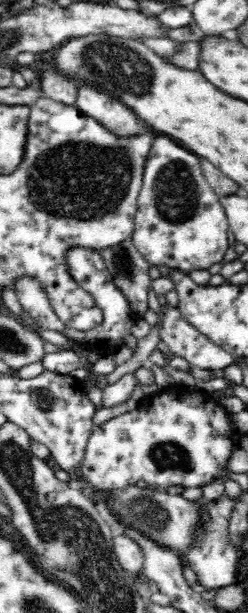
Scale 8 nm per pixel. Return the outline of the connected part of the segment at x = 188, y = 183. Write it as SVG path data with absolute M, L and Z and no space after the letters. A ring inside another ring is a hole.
M155 140L144 164L142 187L134 215L136 228L131 239L137 250L152 266L168 266L172 270L187 273L192 270L208 270L213 264L223 263L230 257L230 245L227 239L230 225L219 198L220 196L203 178L199 158L195 154L185 152L171 140Z

